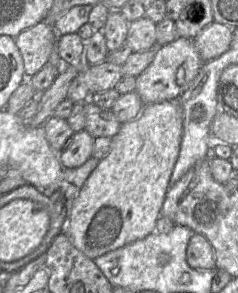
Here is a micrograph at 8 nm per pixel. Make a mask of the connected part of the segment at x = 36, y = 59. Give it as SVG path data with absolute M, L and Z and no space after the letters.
M45 22L22 31L16 38L16 44L23 58L26 79L37 74L48 62L56 47L58 34Z

